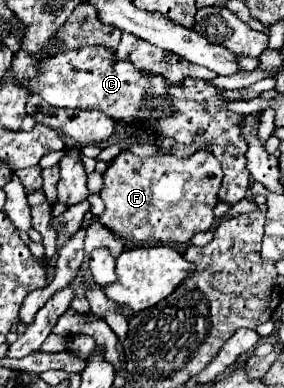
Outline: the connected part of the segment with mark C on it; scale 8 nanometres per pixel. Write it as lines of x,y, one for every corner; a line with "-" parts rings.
86,46
52,58
36,62
38,76
24,82
30,94
42,96
50,106
56,108
82,108
100,110
114,120
138,124
150,128
156,136
156,144
162,146
162,154
174,152
176,156
190,156
204,144
212,146
214,156
222,162
222,202
240,202
250,186
246,170
246,142
240,136
240,114
228,112
218,96
218,88
204,80
184,80
182,84
164,86
164,80
146,72
136,70
130,62
120,62
116,56
102,46

